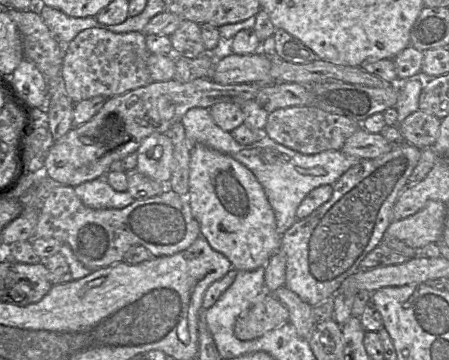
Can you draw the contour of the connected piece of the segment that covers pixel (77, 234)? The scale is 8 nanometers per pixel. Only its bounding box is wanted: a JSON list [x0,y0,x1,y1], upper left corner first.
[35,185,199,271]

